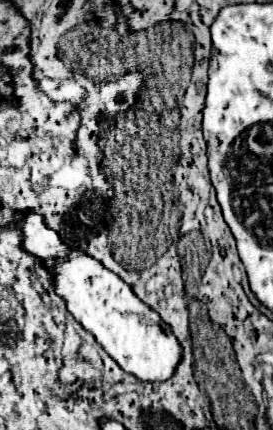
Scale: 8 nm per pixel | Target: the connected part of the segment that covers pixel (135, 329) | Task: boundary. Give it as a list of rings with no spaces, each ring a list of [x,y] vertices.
[[[35,213],[27,215],[21,233],[23,249],[37,255],[53,269],[57,293],[65,299],[67,309],[95,335],[107,355],[117,361],[123,371],[135,375],[143,383],[161,383],[173,377],[177,365],[183,361],[183,347],[157,311],[145,305],[119,275],[99,265],[99,261],[81,249],[63,243],[63,239],[45,225],[43,217]]]

